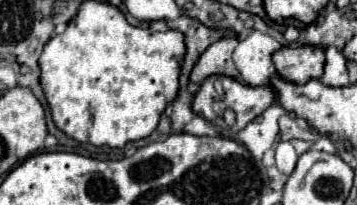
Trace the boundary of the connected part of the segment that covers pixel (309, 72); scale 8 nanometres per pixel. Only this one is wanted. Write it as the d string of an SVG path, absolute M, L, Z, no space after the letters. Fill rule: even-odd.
M285 45L273 55L277 75L291 83L307 83L309 79L319 79L323 75L325 51L321 47Z

